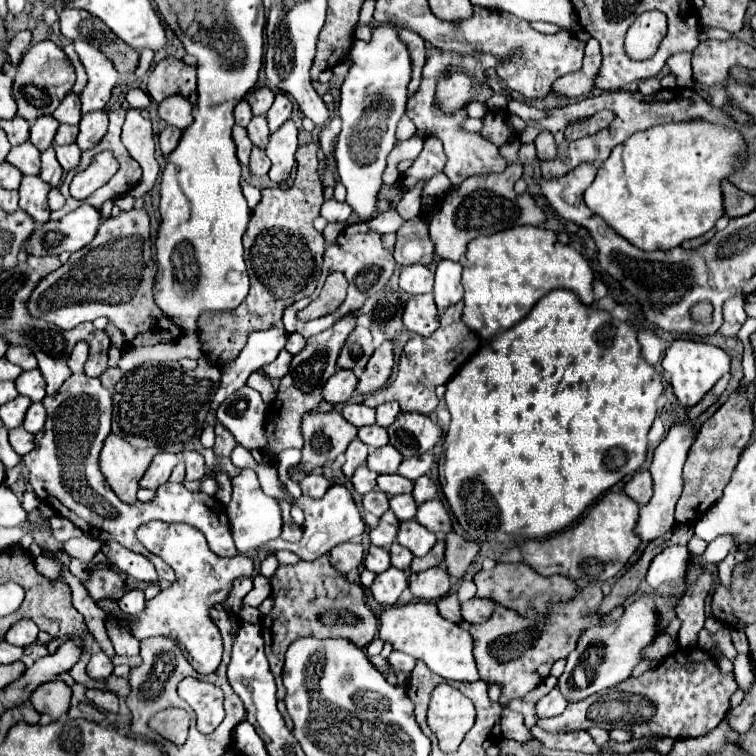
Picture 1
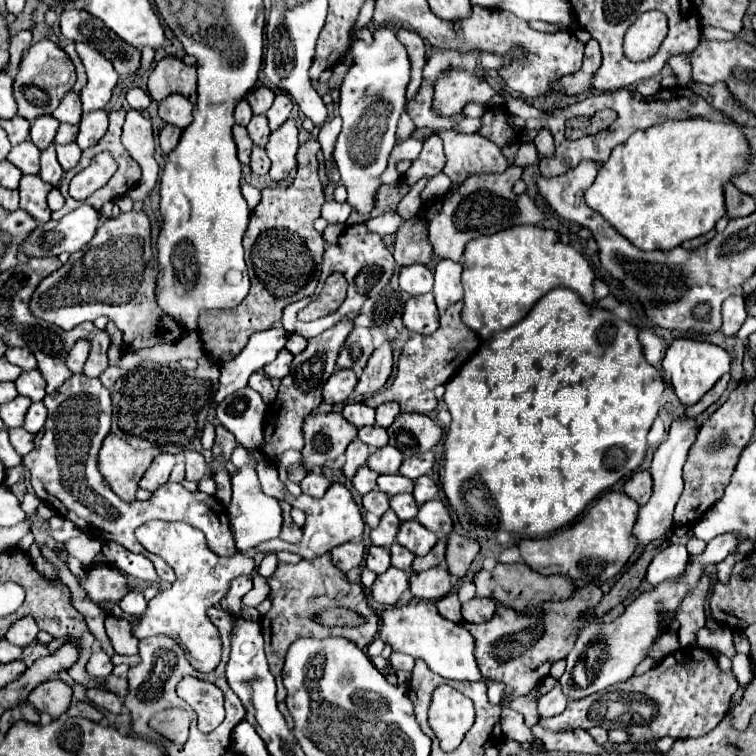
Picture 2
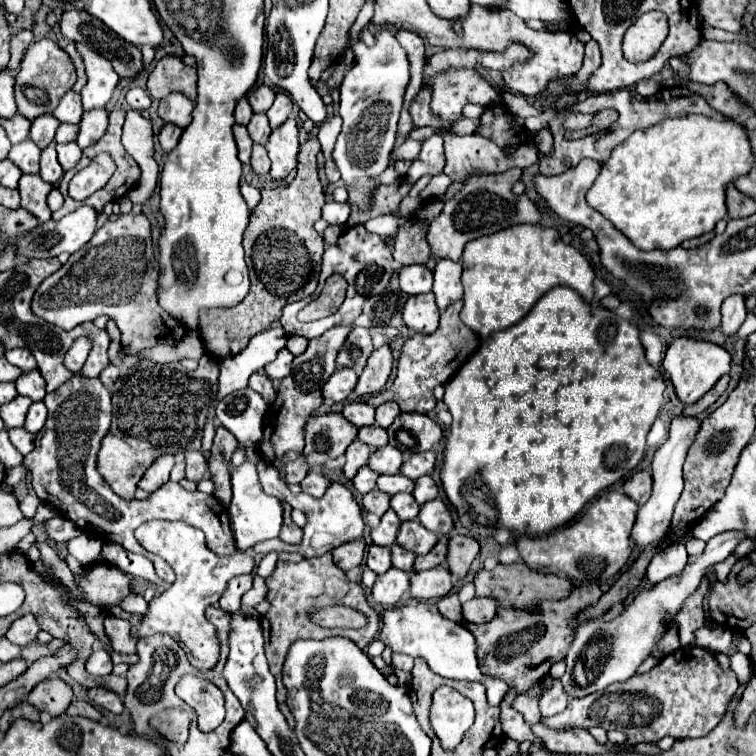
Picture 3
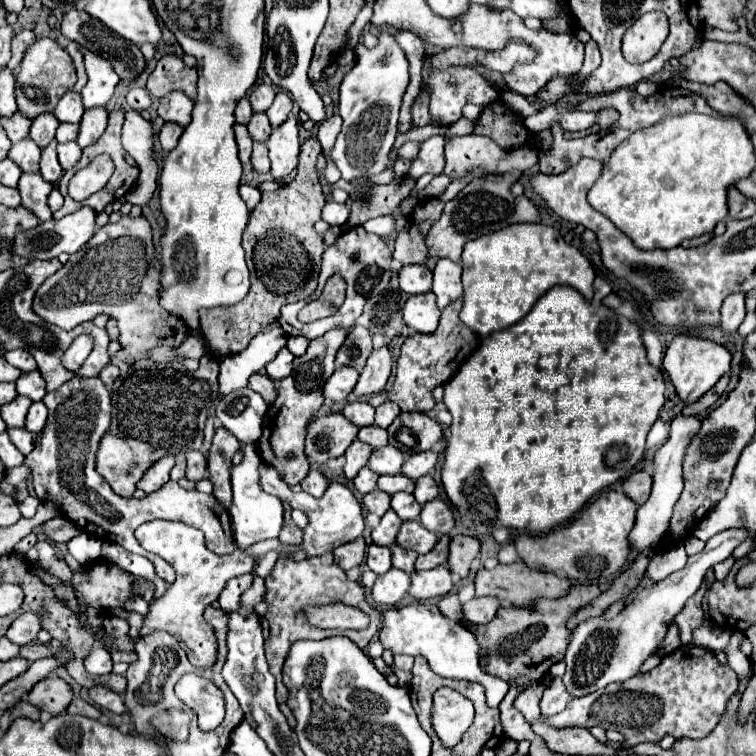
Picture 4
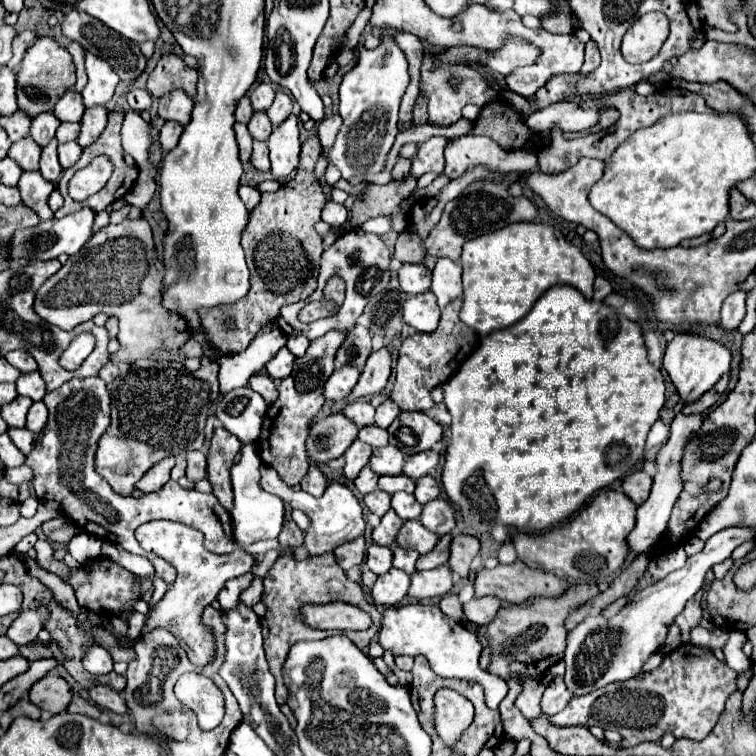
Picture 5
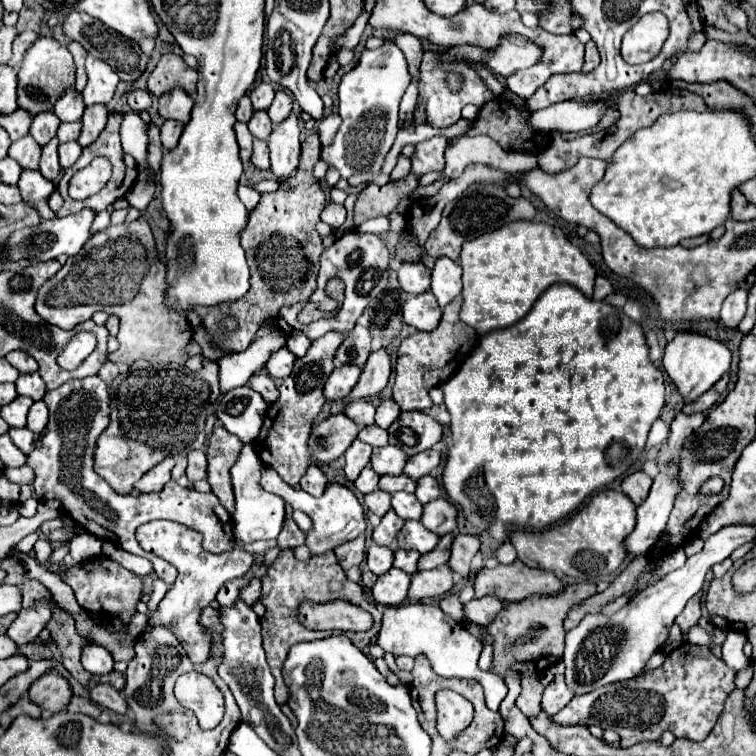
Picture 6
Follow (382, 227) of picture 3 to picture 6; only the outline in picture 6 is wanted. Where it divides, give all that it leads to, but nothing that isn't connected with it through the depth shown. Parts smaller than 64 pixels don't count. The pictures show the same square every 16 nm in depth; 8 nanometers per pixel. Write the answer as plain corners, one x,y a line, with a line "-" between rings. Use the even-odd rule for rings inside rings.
374,218
368,222
362,222
358,226
358,232
372,232
372,234
384,234
388,232
388,220
386,218

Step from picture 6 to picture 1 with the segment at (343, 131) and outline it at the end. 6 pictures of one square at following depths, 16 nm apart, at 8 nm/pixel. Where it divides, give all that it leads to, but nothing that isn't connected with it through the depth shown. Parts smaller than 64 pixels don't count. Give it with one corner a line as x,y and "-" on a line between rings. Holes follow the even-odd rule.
390,24
374,28
370,44
356,40
352,44
350,56
352,66
344,78
340,94
338,112
342,118
342,132
334,148
334,160
340,172
340,182
348,190
346,202
360,218
368,220
376,208
376,196
382,186
380,176
386,168
386,158
396,144
396,124
406,110
410,56
406,46
398,40
398,30

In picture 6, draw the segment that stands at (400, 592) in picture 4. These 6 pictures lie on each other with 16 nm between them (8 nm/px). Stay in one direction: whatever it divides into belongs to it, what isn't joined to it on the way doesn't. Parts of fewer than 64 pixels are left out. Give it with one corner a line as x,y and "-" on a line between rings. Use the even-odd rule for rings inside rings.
390,568
386,574
378,576
372,586
372,596
382,606
400,606
408,596
410,576
396,568

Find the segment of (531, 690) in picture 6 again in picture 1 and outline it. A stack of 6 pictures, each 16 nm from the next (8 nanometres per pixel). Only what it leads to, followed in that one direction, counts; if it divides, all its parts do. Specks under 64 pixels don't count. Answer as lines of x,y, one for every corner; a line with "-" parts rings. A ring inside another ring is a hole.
523,698
514,699
508,705
509,708
518,709
518,711
523,714
524,724
529,728
537,722
535,706
536,704
526,702

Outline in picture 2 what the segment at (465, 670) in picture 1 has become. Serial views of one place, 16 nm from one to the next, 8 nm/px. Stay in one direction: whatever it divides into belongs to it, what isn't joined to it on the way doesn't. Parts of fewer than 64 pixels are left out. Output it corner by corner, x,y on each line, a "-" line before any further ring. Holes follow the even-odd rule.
416,602
406,604
400,608
388,608
380,614
382,626
380,626
380,640
384,644
390,644
394,652
410,654
414,658
422,658
432,672
436,672
442,678
450,680
468,680
468,682
483,681
487,686
487,695
491,704
499,704
505,690
502,682
485,679
480,675
478,664
476,664
476,644
474,636
462,628
456,622
446,620
436,604
430,602

